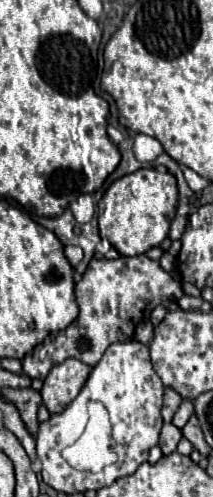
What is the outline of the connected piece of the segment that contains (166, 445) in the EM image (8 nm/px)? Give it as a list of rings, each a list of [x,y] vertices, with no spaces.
[[[163,423],[161,435],[159,435],[159,447],[161,447],[163,455],[173,453],[179,439],[181,439],[181,429],[177,429],[173,423]]]

